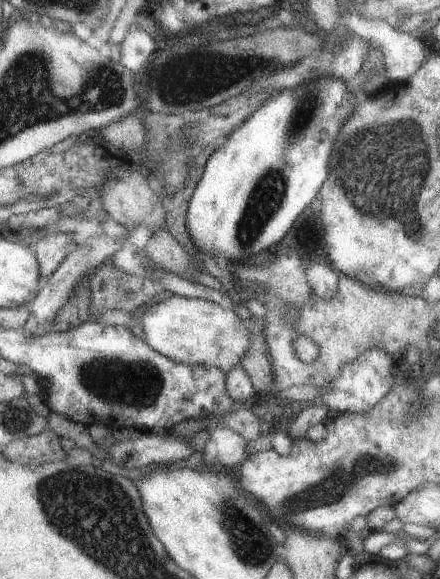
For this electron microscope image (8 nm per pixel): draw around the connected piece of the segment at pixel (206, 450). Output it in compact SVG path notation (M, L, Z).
M212 426L207 430L210 438L200 454L204 456L204 460L208 464L218 464L218 466L234 466L236 464L236 468L239 468L242 462L250 456L245 449L248 442L234 434L232 430L222 428L222 426Z

